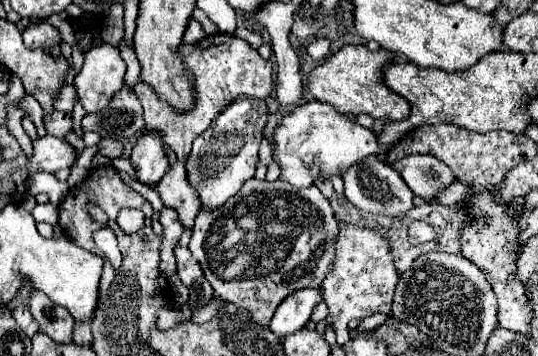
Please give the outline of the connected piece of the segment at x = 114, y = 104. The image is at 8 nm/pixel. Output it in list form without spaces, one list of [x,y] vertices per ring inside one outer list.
[[[125,83],[123,89],[113,97],[109,107],[95,115],[83,117],[81,127],[85,131],[97,131],[103,137],[113,137],[119,141],[133,137],[137,131],[141,131],[143,111],[133,87]]]

